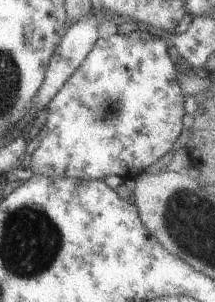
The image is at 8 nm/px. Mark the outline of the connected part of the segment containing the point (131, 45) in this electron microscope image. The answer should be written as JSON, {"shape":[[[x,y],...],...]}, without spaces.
{"shape":[[[111,34],[107,38],[98,38],[91,46],[91,50],[85,55],[81,64],[73,70],[73,74],[63,82],[63,86],[59,88],[57,94],[53,95],[45,112],[47,118],[43,122],[41,130],[37,135],[37,146],[30,155],[26,156],[26,165],[24,175],[43,174],[48,177],[65,177],[74,178],[75,180],[102,180],[109,175],[120,176],[127,183],[130,183],[143,170],[157,169],[167,159],[172,152],[173,142],[182,132],[181,119],[184,115],[183,110],[183,94],[179,89],[177,80],[177,72],[175,72],[175,64],[171,64],[171,58],[167,54],[172,54],[168,47],[167,35],[163,36],[163,40],[141,40],[134,34]]]}

